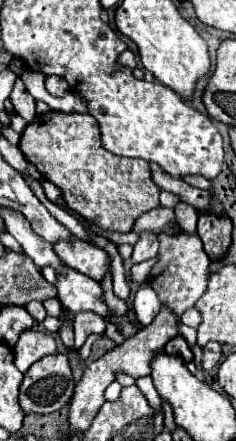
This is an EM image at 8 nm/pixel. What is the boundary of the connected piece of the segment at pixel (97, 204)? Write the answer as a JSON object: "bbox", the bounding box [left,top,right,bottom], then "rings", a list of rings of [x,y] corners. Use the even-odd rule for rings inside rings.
{"bbox":[20,112,210,232],"rings":[[[46,112],[38,114],[22,132],[20,150],[28,162],[32,162],[42,178],[56,184],[62,192],[64,202],[80,212],[84,218],[92,220],[98,228],[130,232],[136,218],[148,210],[154,210],[158,202],[160,188],[174,192],[182,202],[192,204],[196,210],[210,206],[210,192],[200,188],[190,188],[184,180],[166,178],[158,166],[152,166],[140,158],[118,158],[108,150],[102,150],[98,138],[98,122],[90,114],[64,114]],[[154,178],[154,182],[152,182]]]}

